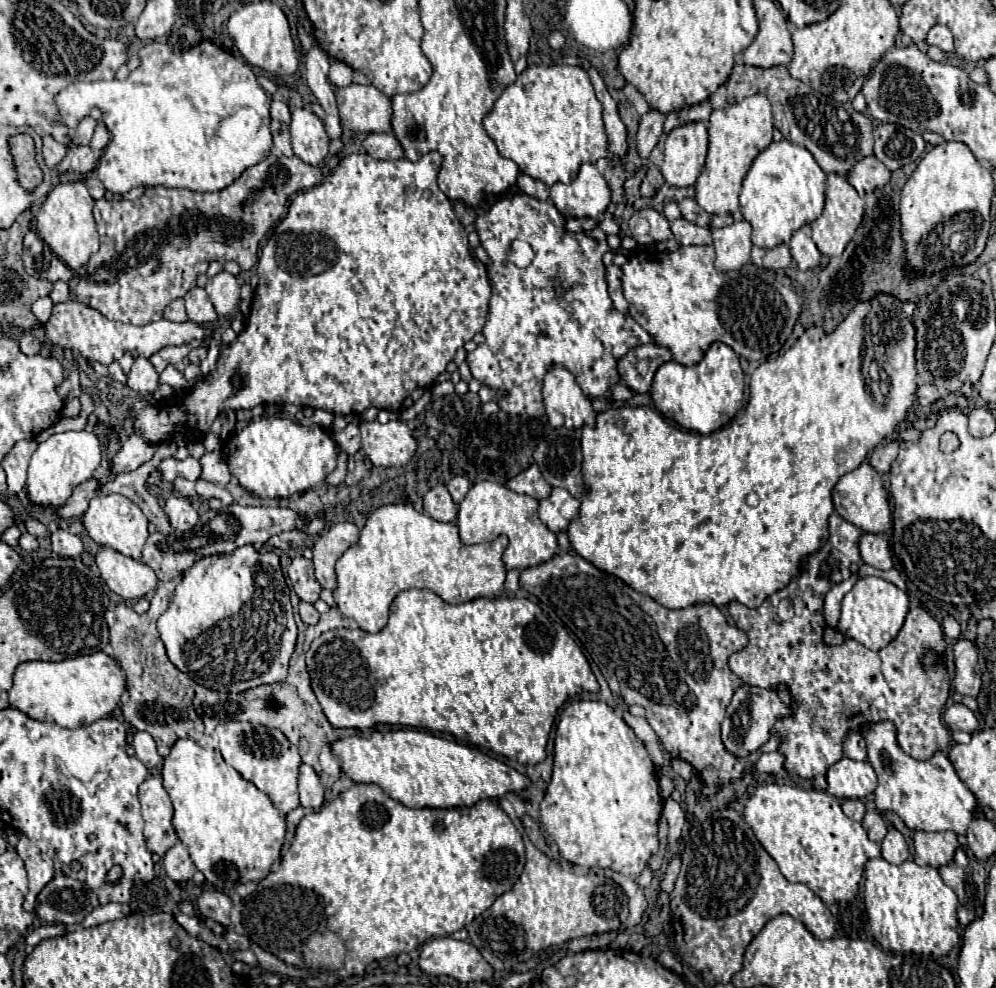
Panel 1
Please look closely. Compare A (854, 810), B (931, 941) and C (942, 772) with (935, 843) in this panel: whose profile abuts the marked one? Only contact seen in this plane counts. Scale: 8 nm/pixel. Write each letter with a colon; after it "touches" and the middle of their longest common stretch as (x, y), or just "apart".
A: apart
B: touches (923, 865)
C: touches (936, 831)

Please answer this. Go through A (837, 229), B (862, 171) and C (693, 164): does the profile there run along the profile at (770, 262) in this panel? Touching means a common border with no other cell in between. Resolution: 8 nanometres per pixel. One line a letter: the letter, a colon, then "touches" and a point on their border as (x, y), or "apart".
A: apart
B: apart
C: apart

